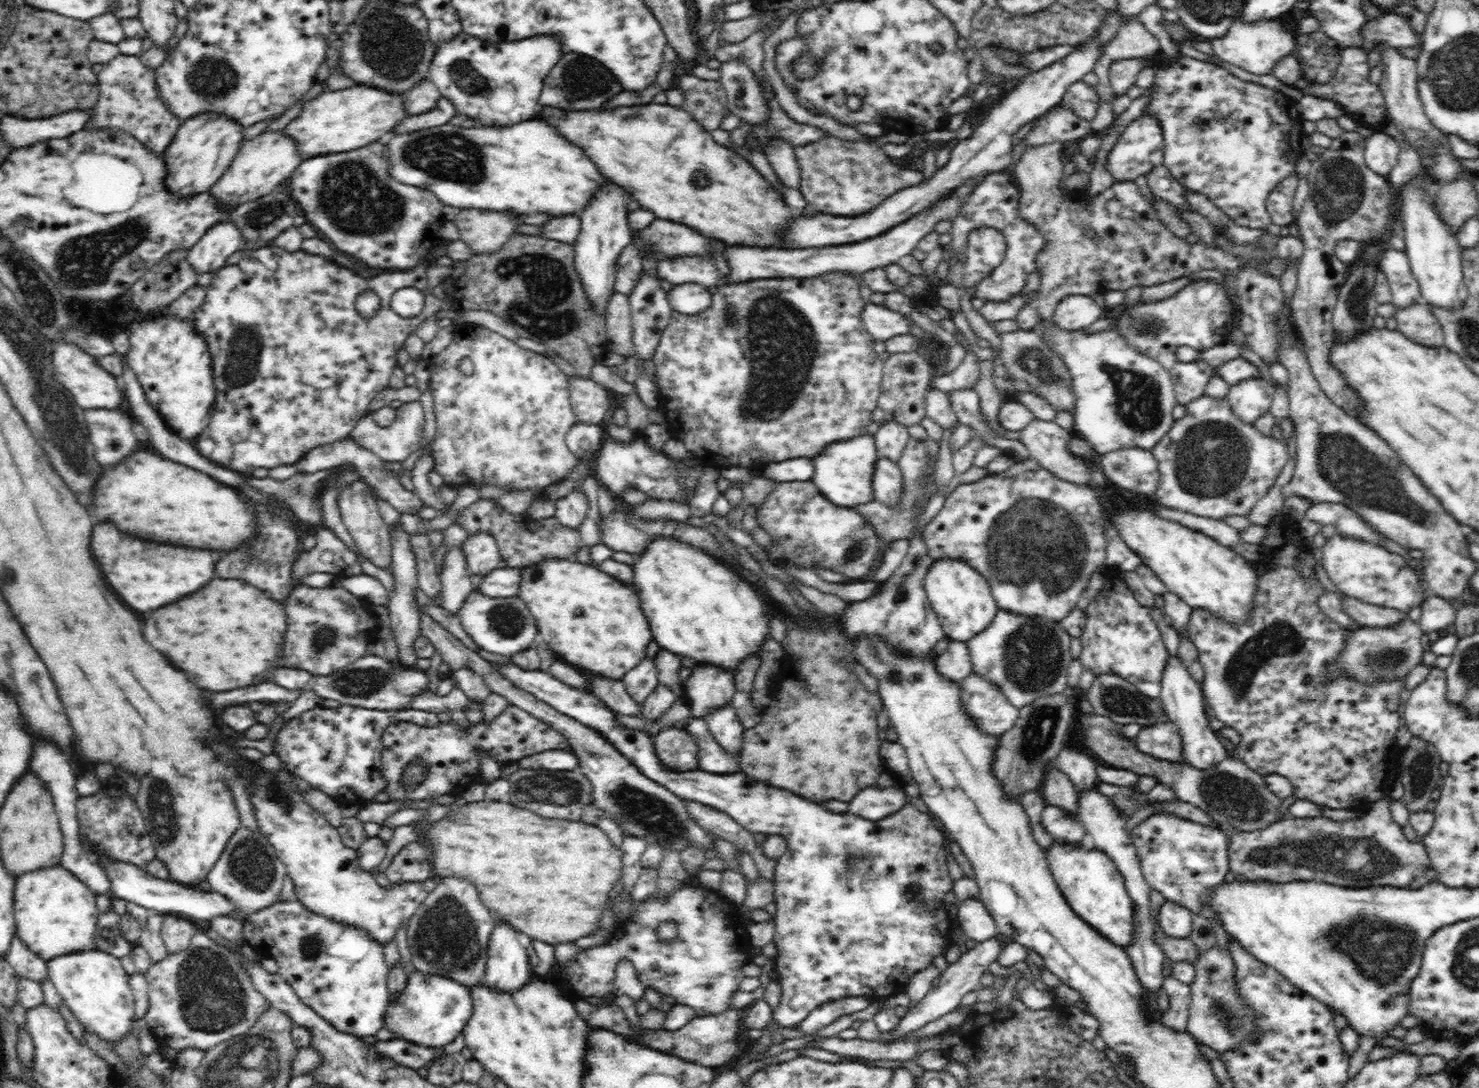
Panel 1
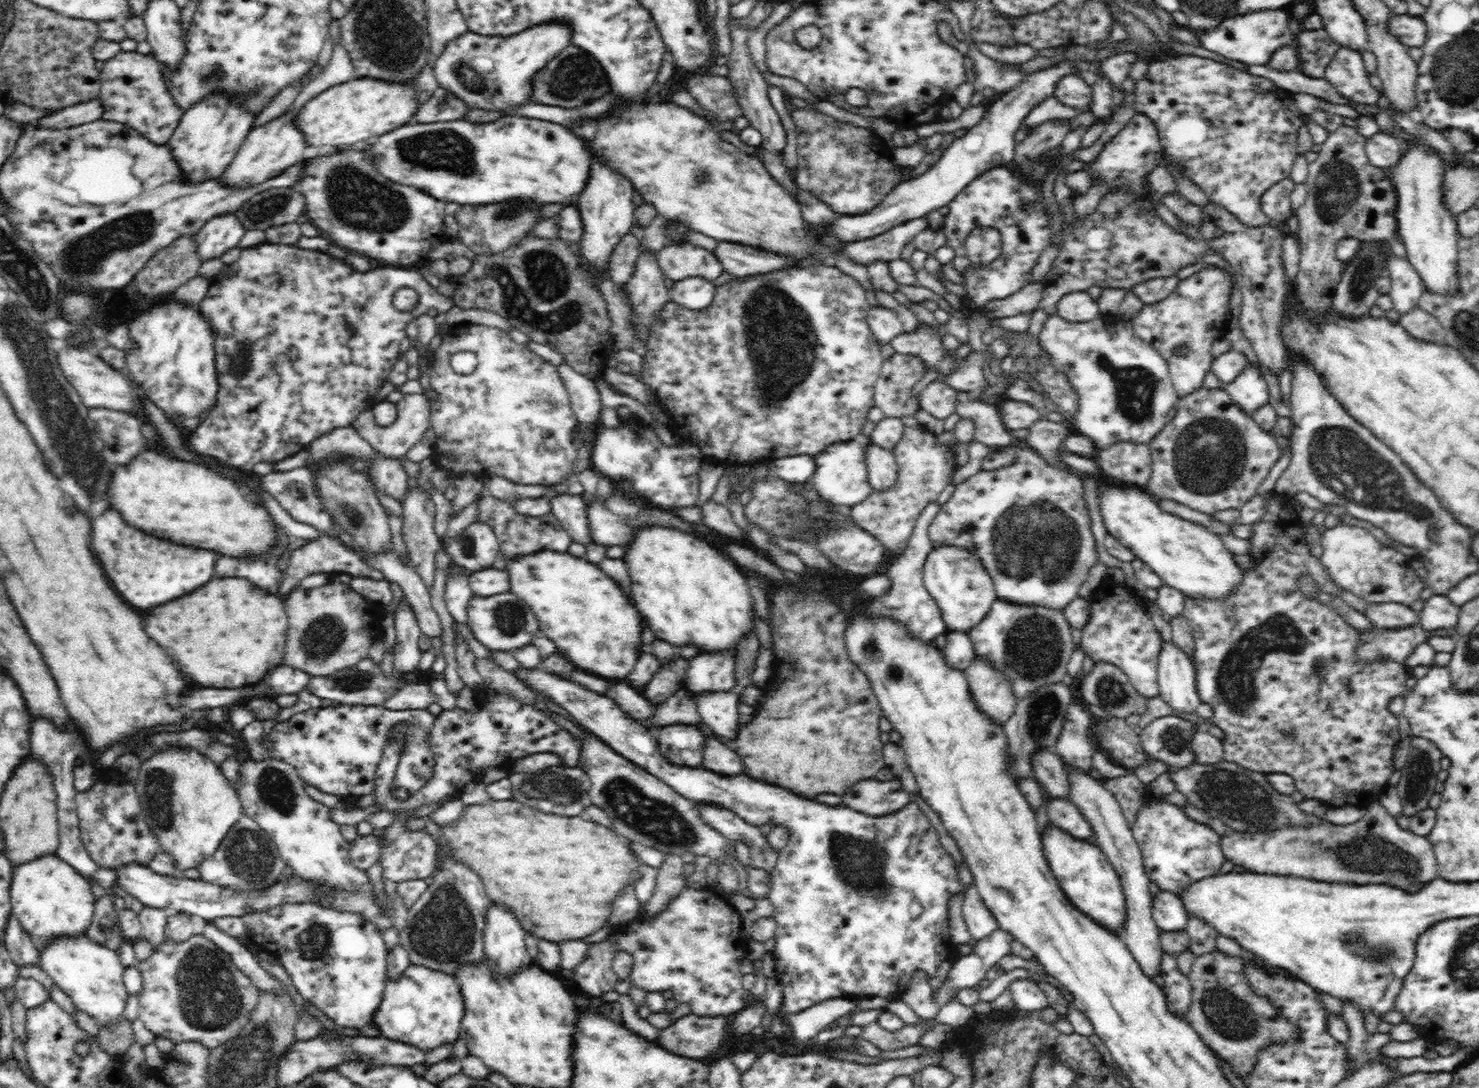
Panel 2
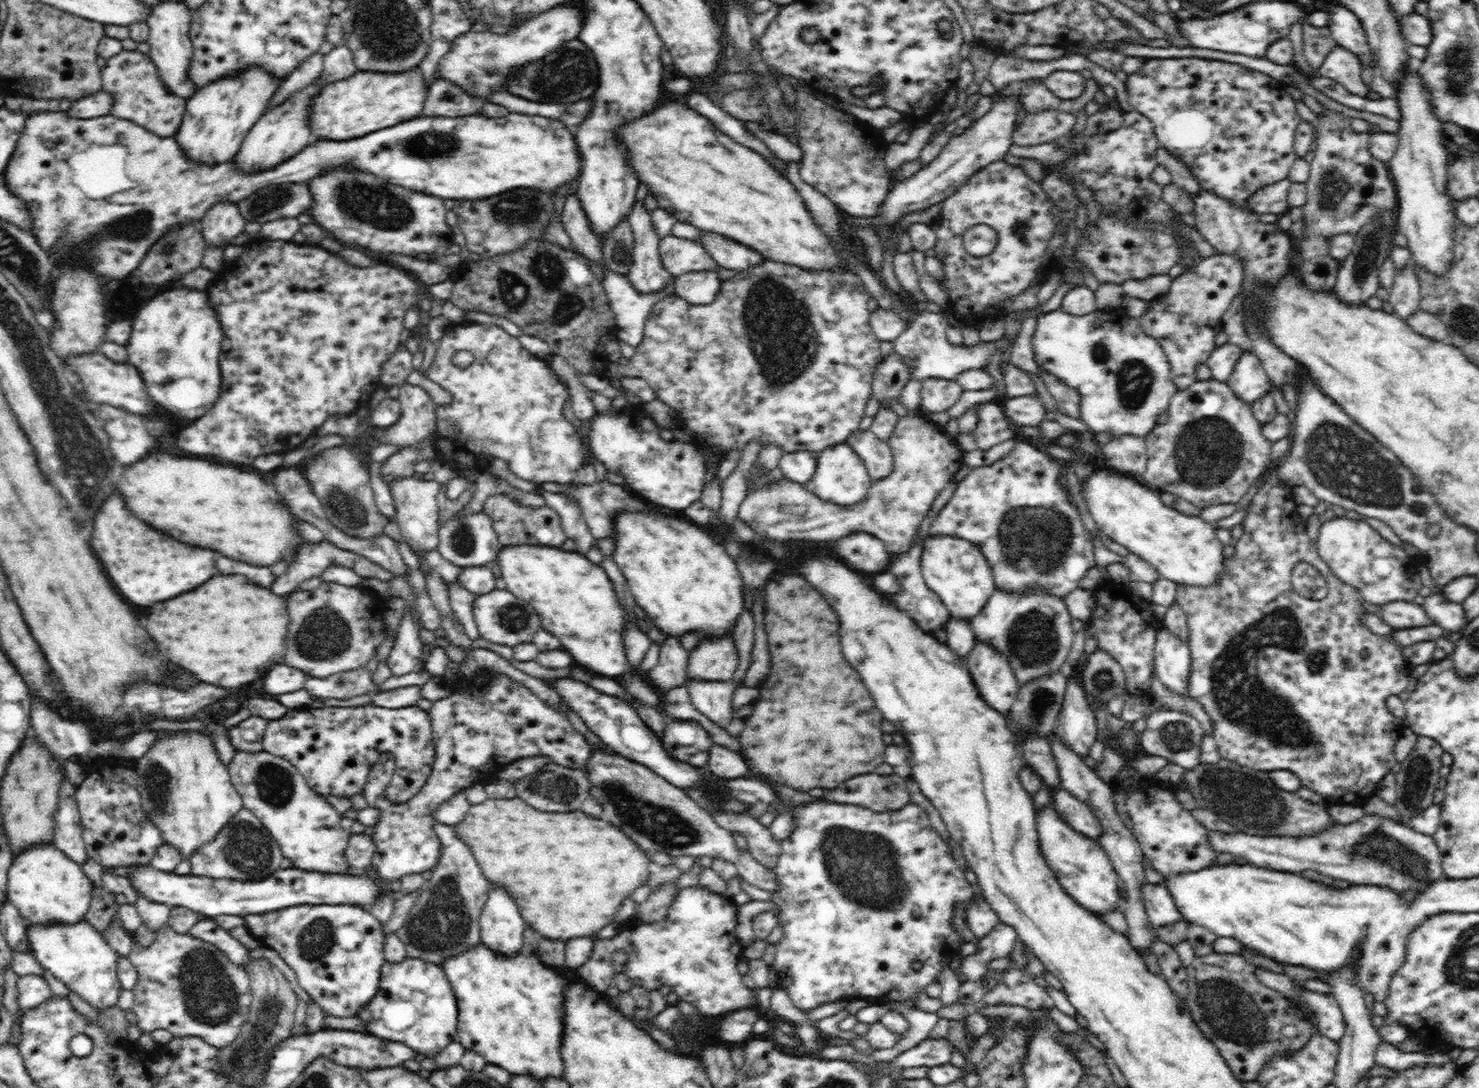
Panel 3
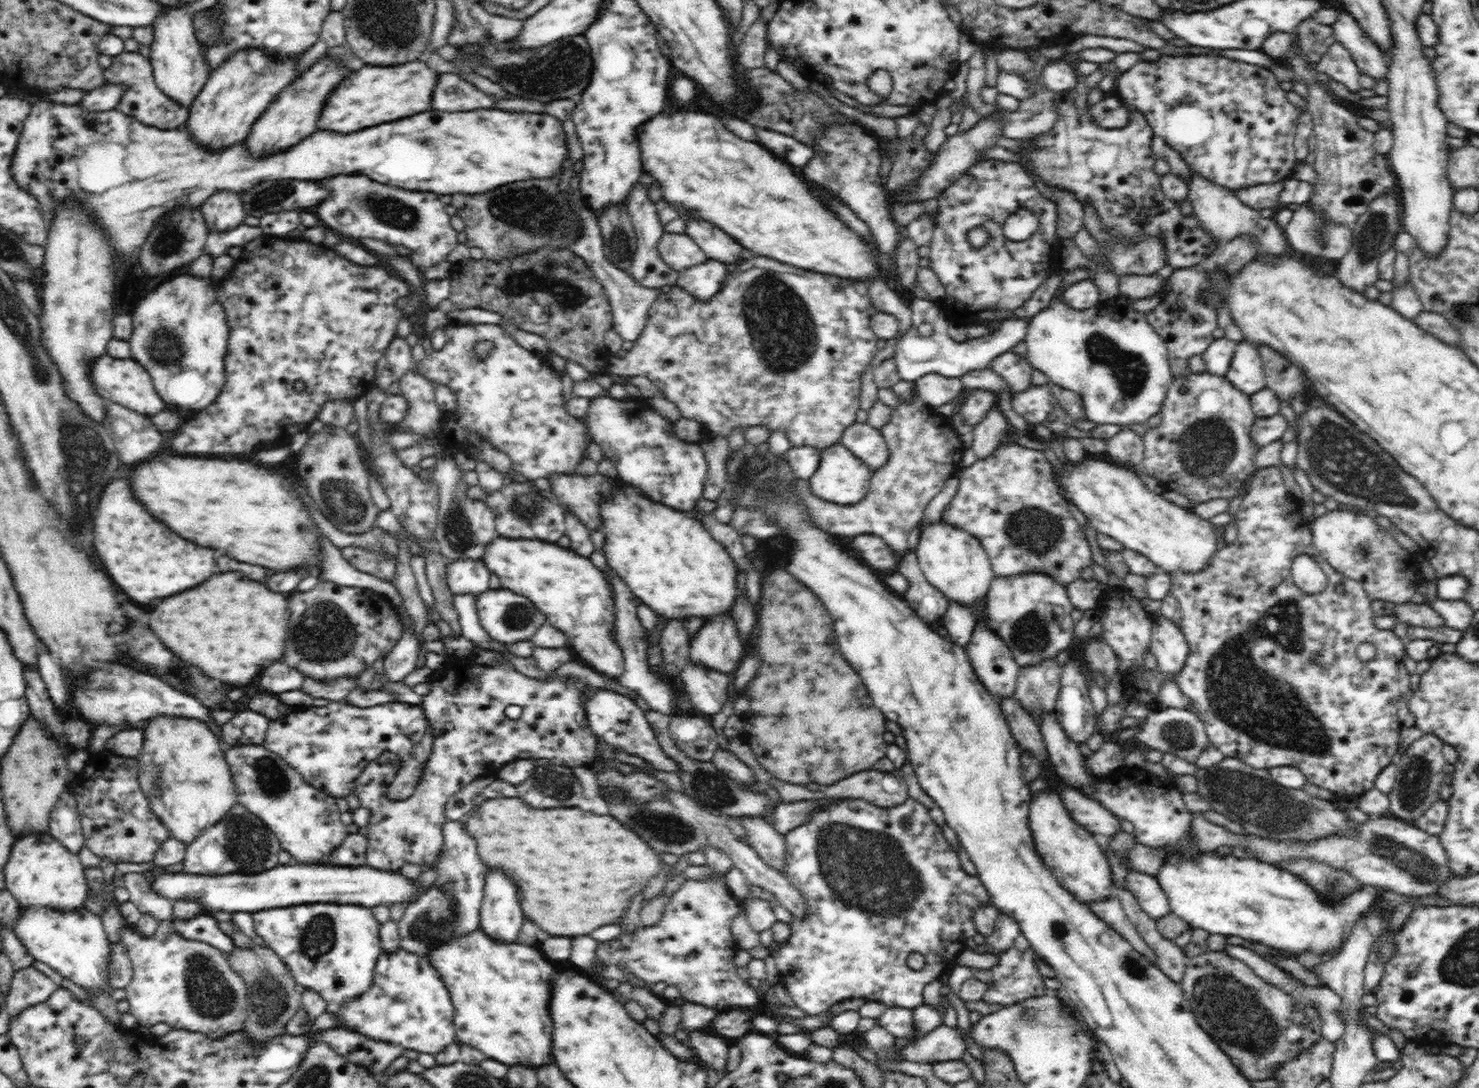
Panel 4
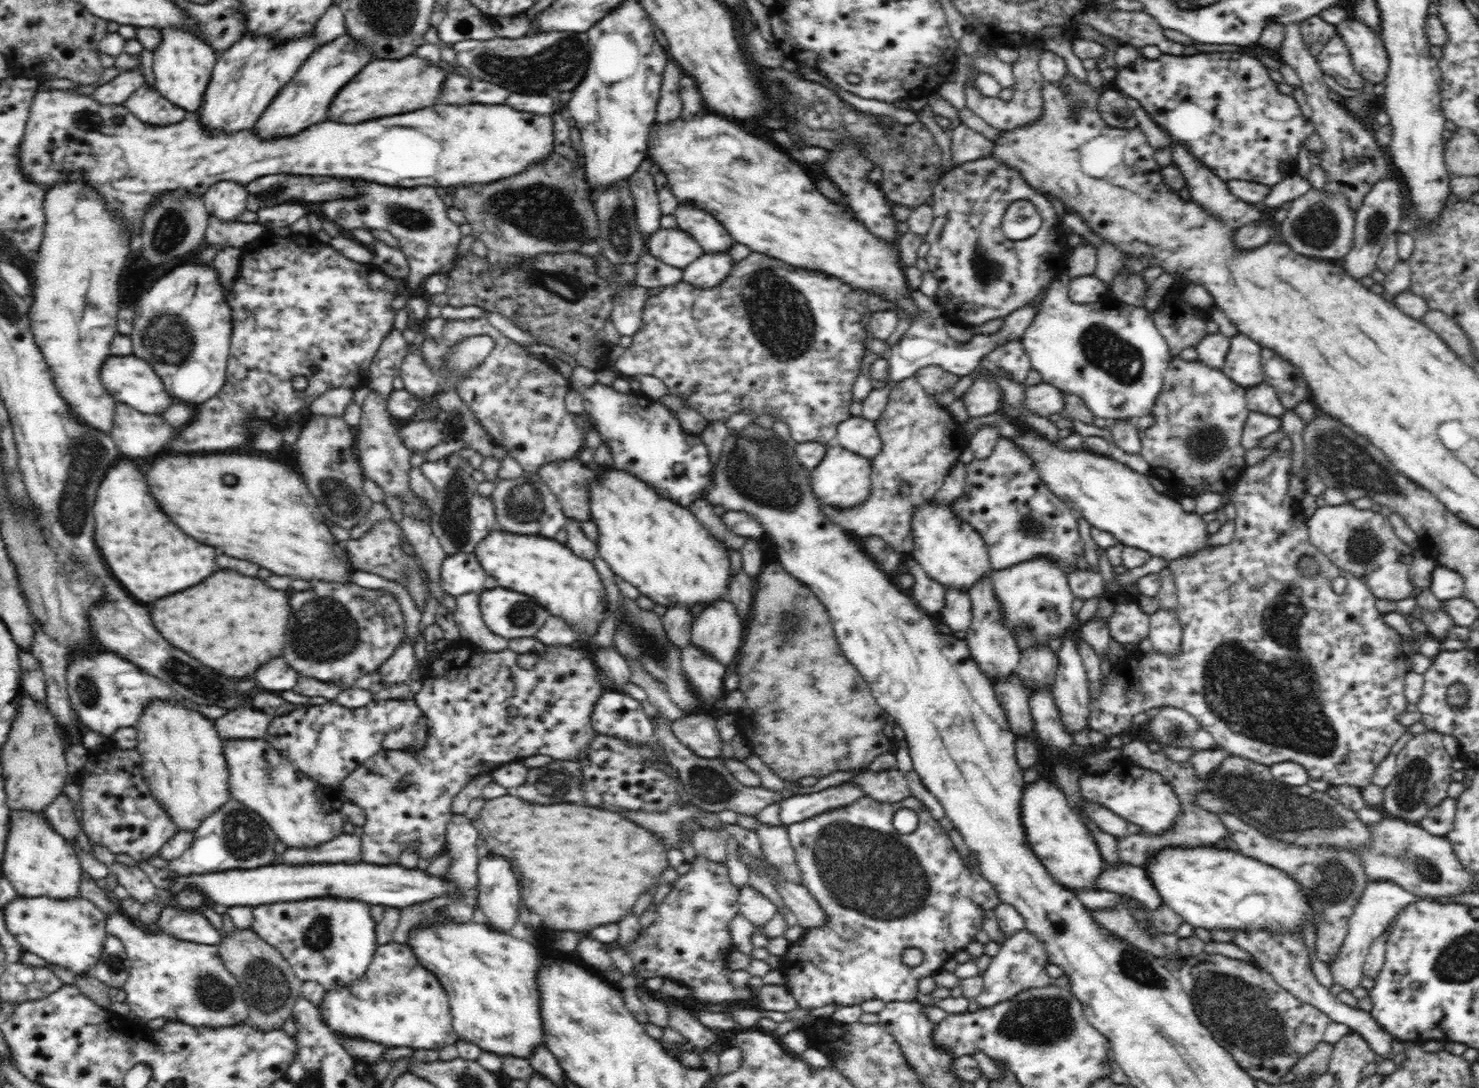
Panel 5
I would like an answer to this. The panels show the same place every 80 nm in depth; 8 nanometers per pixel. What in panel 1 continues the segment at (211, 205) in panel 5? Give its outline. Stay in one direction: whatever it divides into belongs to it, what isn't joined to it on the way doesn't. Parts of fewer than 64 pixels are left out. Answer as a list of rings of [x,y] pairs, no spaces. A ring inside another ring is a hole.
[[[232,221],[218,222],[204,232],[187,252],[188,264],[197,274],[218,272],[236,250],[243,250],[243,236]]]

